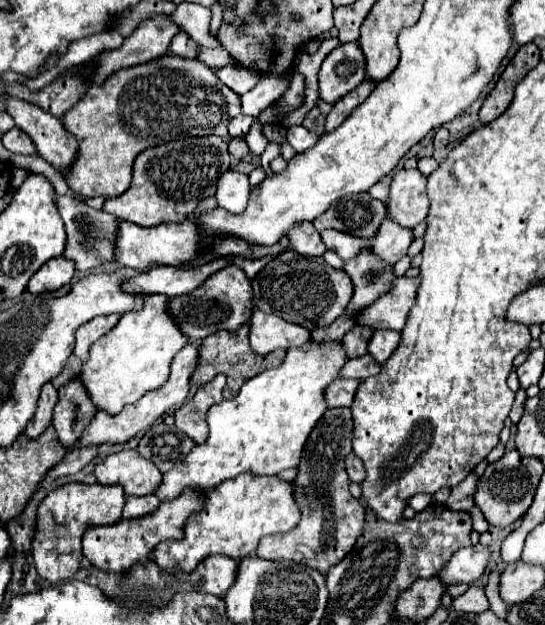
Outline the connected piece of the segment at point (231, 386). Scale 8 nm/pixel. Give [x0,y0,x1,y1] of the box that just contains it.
[191,324,285,400]

